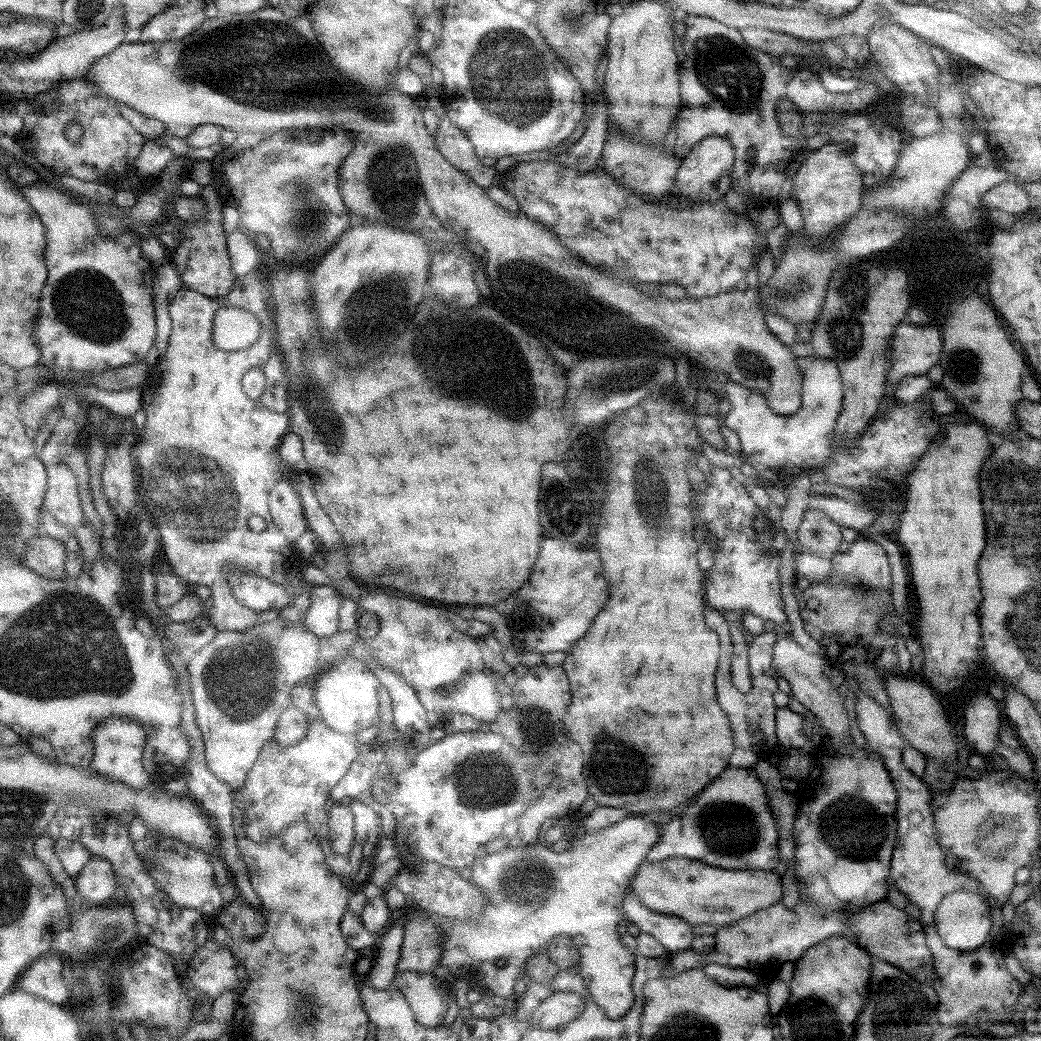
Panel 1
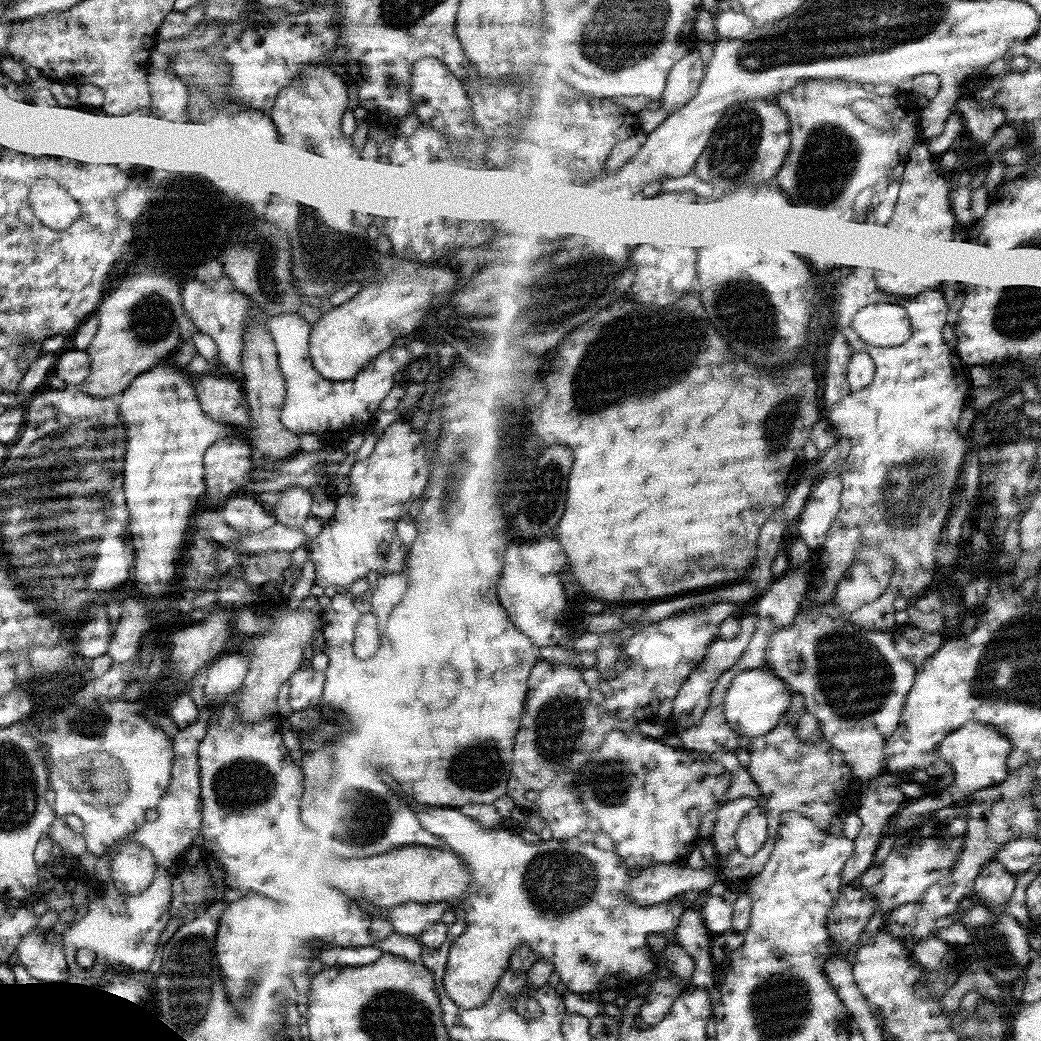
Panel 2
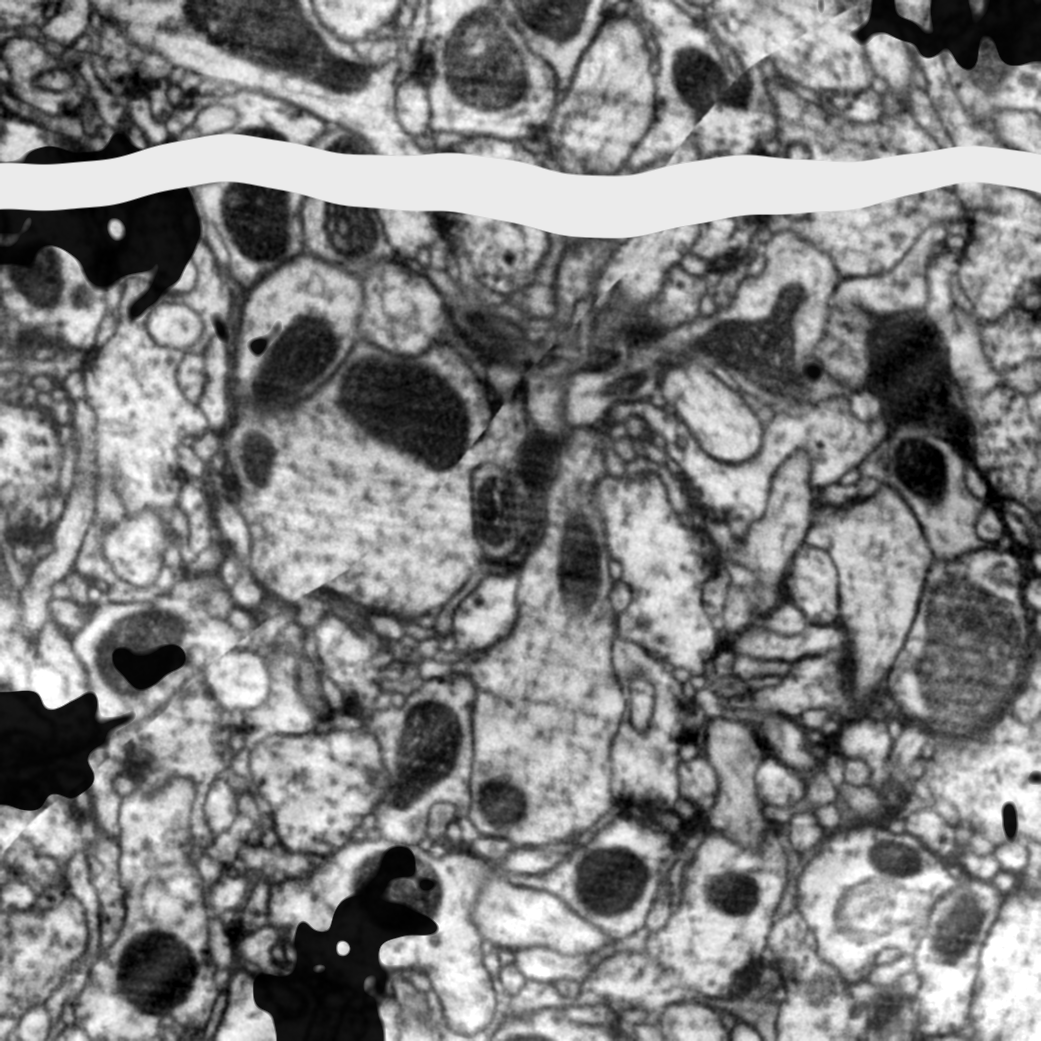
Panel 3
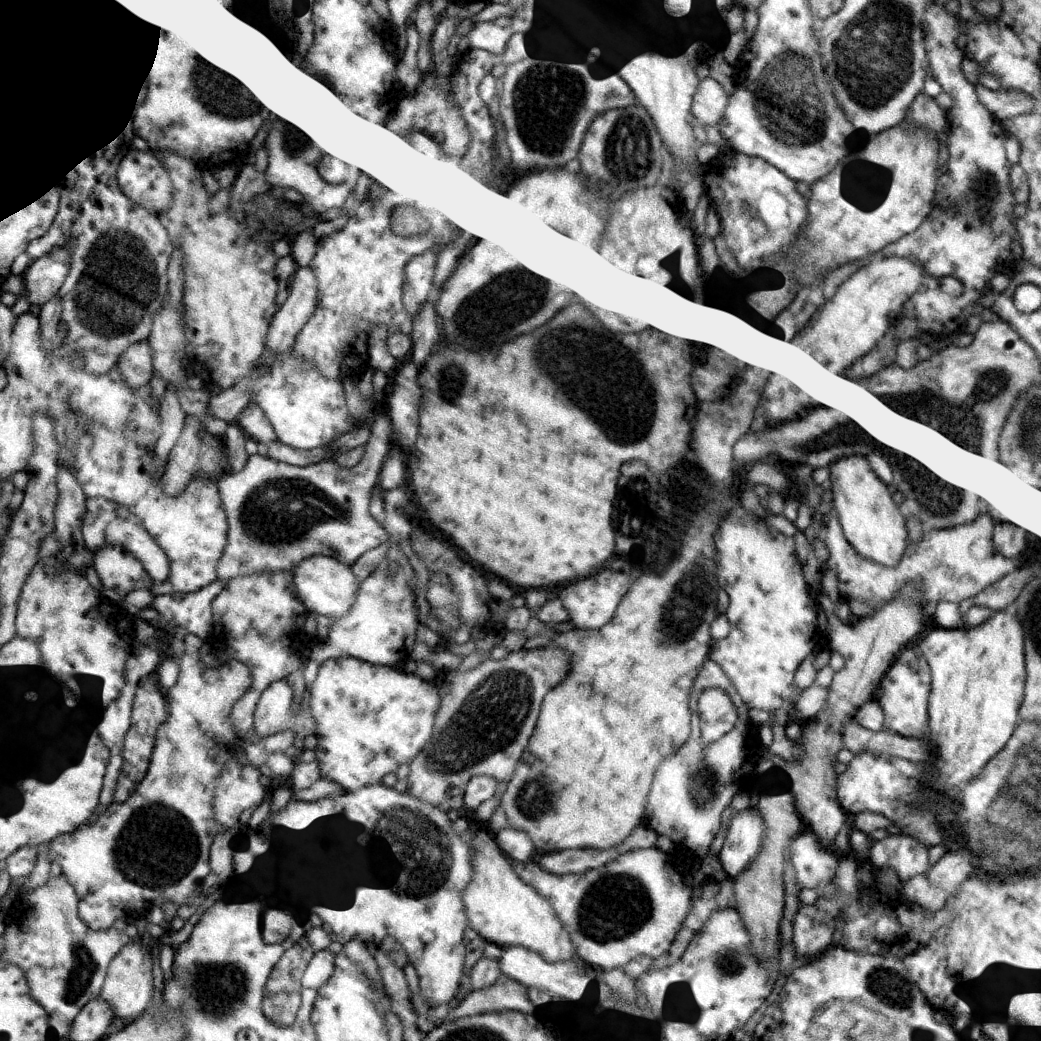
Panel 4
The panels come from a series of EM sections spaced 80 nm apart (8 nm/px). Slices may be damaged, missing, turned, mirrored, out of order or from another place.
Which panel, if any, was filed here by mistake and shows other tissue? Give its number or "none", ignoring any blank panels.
none

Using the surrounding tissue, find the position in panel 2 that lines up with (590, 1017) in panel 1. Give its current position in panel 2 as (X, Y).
(491, 1007)

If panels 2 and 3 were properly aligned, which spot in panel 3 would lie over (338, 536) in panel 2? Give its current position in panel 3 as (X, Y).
(688, 619)

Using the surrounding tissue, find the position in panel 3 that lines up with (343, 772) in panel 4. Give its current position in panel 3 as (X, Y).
(308, 841)

